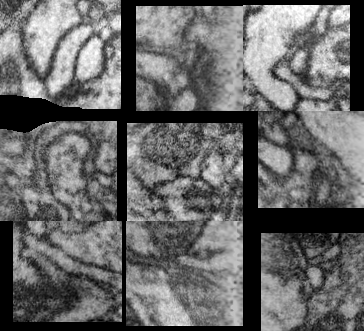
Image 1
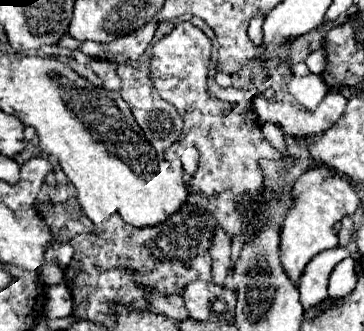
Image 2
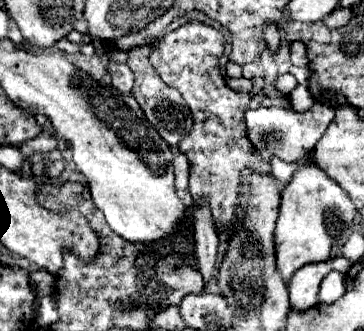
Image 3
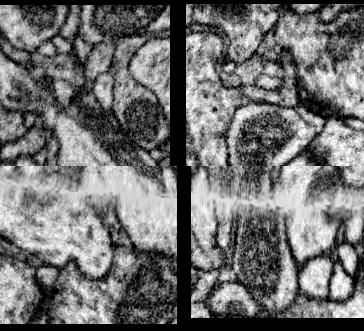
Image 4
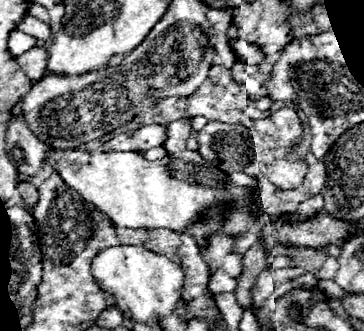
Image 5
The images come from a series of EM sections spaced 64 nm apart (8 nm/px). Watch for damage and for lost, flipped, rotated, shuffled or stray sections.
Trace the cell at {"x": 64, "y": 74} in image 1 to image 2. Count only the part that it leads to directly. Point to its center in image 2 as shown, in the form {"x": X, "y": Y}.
{"x": 313, "y": 284}

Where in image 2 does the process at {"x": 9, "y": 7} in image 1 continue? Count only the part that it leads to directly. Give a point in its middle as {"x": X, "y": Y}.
{"x": 117, "y": 263}

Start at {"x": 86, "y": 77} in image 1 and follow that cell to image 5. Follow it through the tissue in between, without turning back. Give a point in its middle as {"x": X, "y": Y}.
{"x": 18, "y": 42}

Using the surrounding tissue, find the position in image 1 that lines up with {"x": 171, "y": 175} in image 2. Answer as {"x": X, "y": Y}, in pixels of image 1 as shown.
{"x": 297, "y": 298}

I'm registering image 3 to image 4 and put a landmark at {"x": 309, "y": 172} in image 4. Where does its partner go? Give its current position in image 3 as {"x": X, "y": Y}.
{"x": 319, "y": 188}

